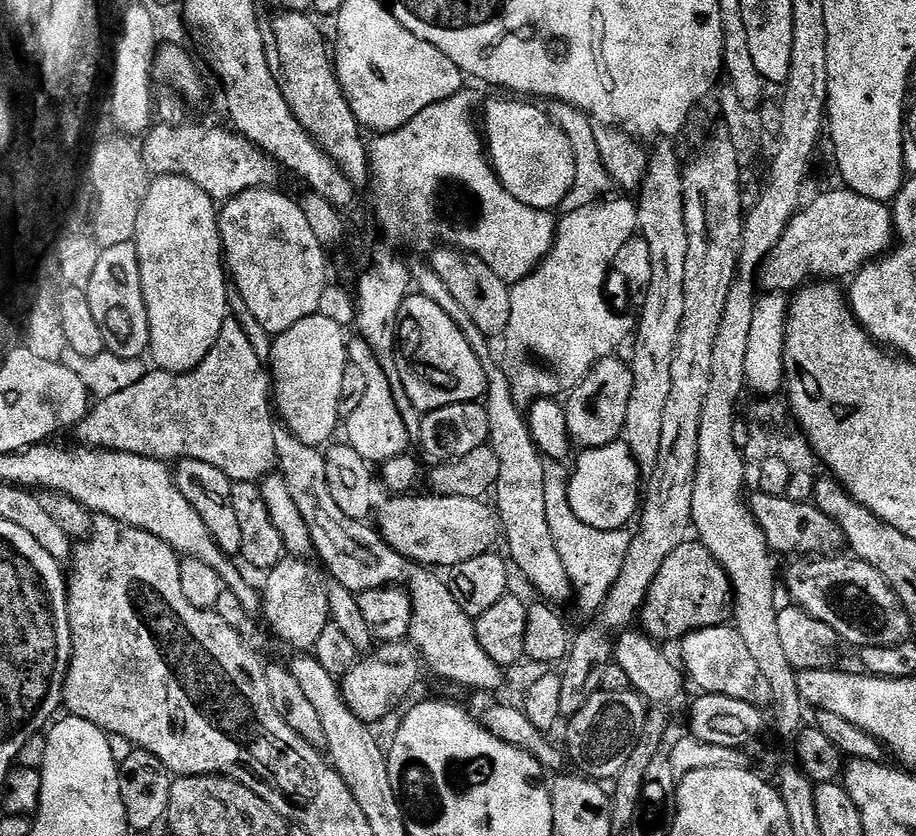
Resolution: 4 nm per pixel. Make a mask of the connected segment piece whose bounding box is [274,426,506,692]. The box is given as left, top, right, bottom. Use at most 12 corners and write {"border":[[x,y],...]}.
{"border":[[277,426],[279,475],[315,553],[354,593],[403,586],[410,642],[446,680],[482,692],[505,669],[439,571],[344,514],[324,452]]}

